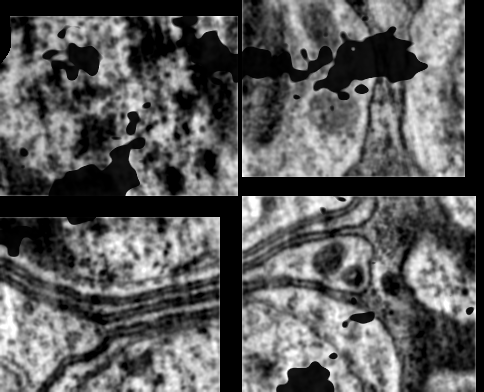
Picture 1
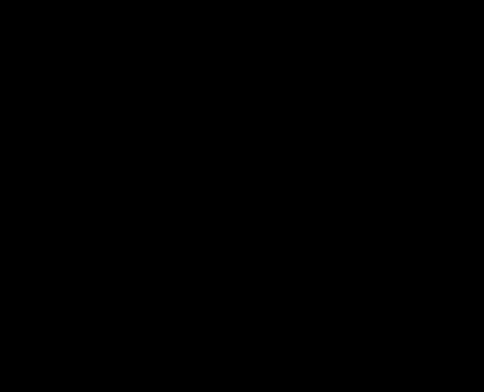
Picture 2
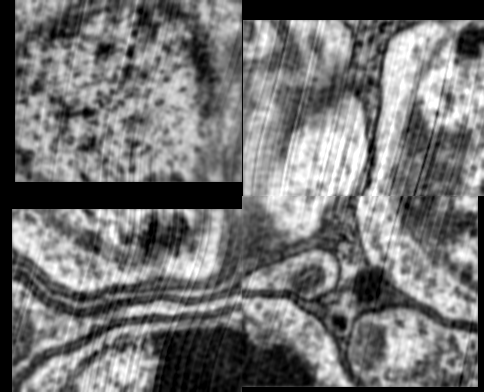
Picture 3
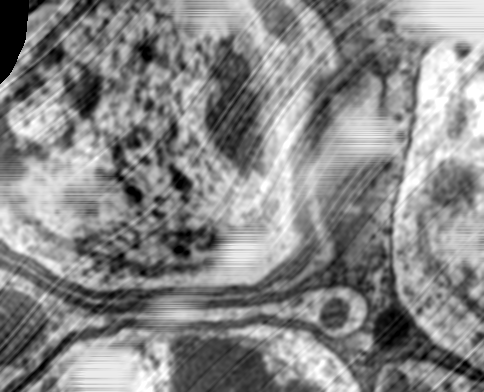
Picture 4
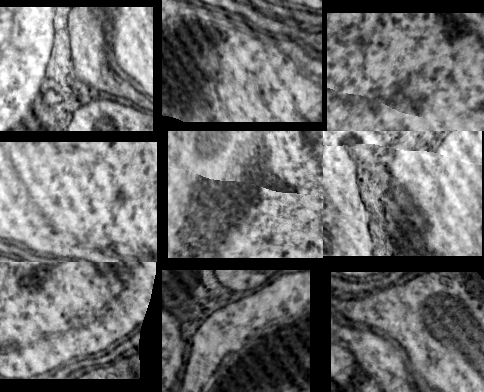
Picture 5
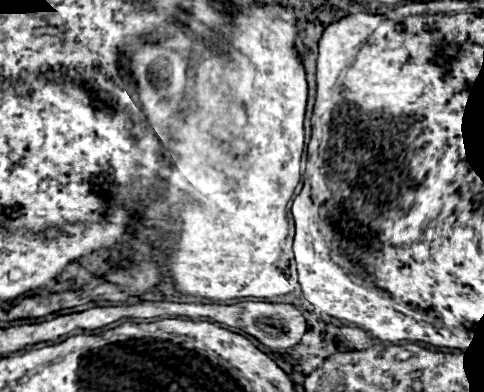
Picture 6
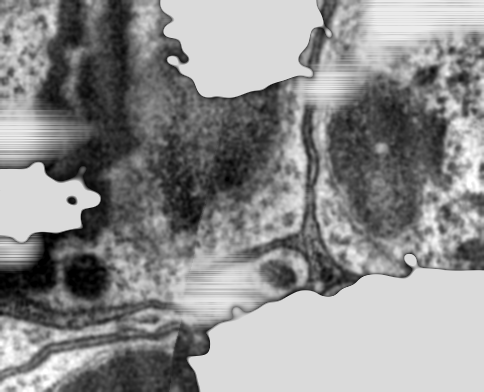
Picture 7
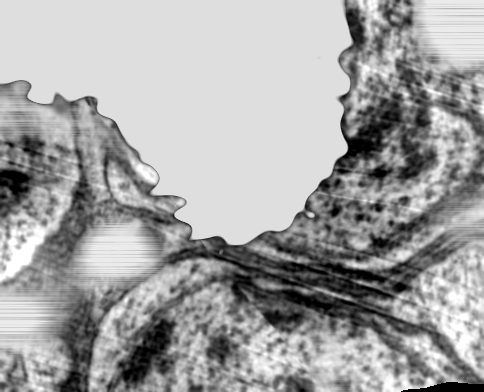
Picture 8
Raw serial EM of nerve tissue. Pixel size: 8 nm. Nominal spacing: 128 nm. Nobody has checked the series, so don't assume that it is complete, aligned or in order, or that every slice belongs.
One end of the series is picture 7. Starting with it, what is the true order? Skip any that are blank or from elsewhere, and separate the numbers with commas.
7, 6, 3, 4, 5, 8, 1

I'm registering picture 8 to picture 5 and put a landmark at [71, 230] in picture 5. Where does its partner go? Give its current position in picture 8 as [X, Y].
[299, 232]

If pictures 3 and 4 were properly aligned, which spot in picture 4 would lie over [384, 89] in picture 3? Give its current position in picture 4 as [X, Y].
[420, 88]

